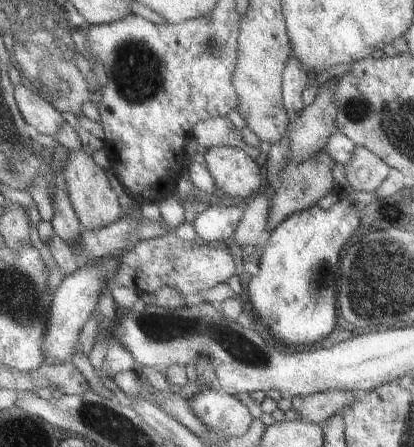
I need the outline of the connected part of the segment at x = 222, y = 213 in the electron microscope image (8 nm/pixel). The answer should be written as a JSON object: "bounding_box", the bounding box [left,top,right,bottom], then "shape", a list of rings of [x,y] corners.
{"bounding_box":[192,203,245,242],"shape":[[[219,203],[209,207],[192,223],[200,236],[200,242],[223,242],[233,236],[245,216],[245,207]]]}

